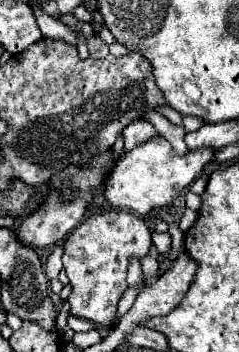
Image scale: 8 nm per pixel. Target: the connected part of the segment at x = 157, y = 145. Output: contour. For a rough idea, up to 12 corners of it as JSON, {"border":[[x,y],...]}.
{"border":[[156,136],[104,180],[112,208],[146,216],[196,180],[214,150],[178,156]]}

